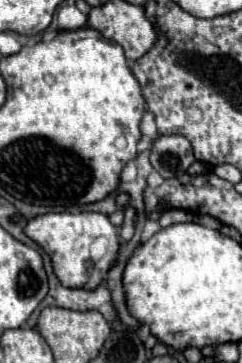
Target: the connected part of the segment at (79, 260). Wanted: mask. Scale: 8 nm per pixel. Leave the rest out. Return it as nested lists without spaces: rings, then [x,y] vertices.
[[[49,212],[36,216],[28,222],[28,226],[24,228],[26,236],[32,238],[38,246],[42,246],[42,250],[52,258],[52,266],[54,266],[54,274],[58,276],[58,280],[66,286],[66,288],[98,288],[104,280],[104,276],[108,274],[110,266],[114,264],[118,250],[120,250],[120,226],[114,226],[106,214],[100,212],[80,212],[69,213]]]

